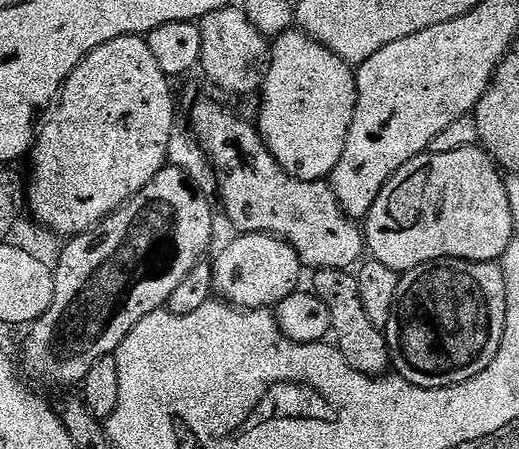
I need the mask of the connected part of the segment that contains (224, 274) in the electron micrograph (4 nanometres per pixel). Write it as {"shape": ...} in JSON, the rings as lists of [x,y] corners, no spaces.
{"shape":[[[247,233],[235,236],[235,241],[218,257],[218,262],[213,262],[214,289],[222,292],[227,302],[235,306],[247,309],[266,309],[277,306],[279,301],[285,299],[288,294],[295,292],[298,285],[298,269],[300,270],[300,258],[295,249],[288,242],[268,233]]]}

